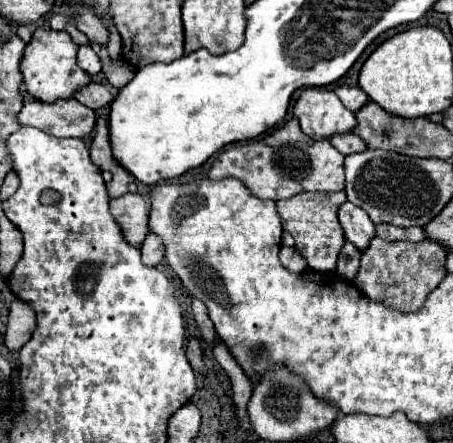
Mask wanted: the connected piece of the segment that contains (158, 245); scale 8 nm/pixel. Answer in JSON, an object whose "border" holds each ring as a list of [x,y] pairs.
{"border":[[[149,232],[141,246],[141,254],[143,254],[143,262],[147,266],[157,266],[165,256],[163,240],[159,240],[159,236],[155,236],[155,232]]]}

